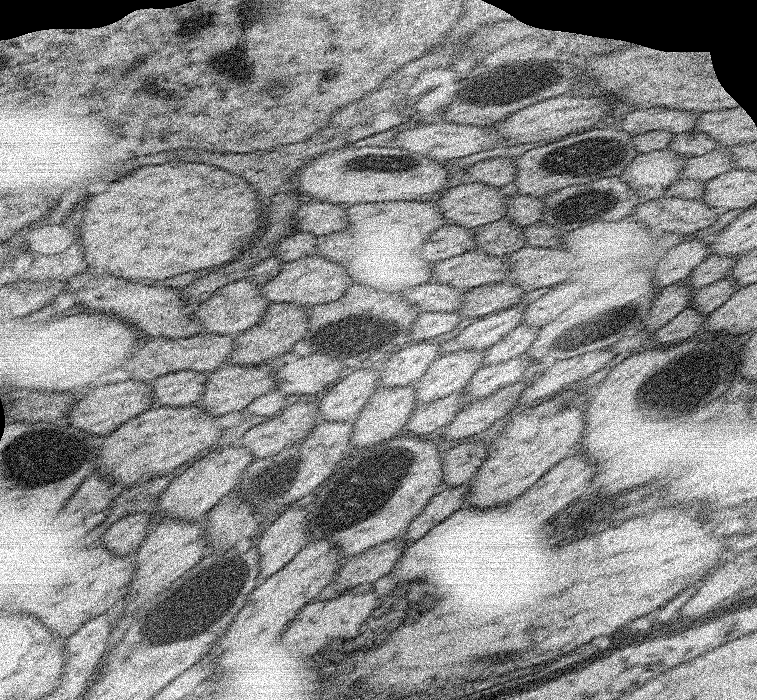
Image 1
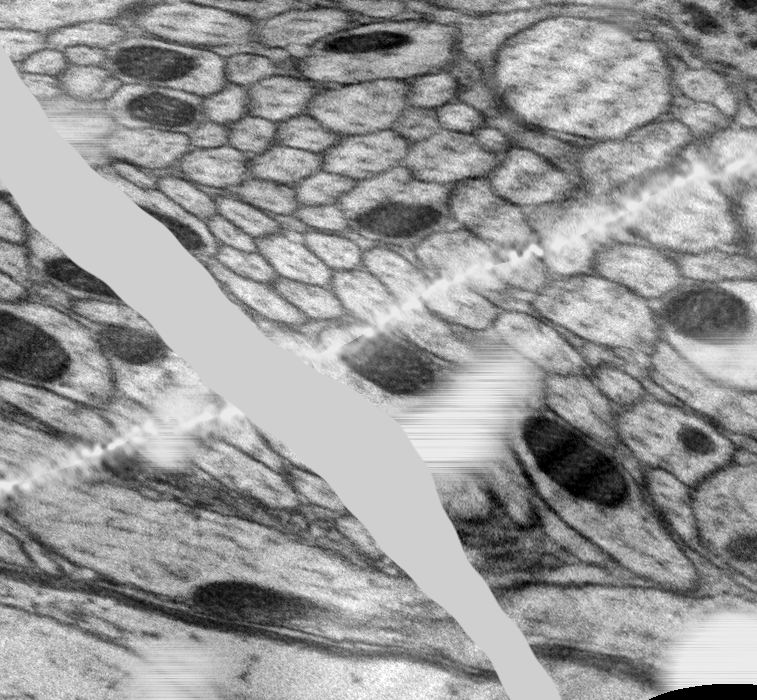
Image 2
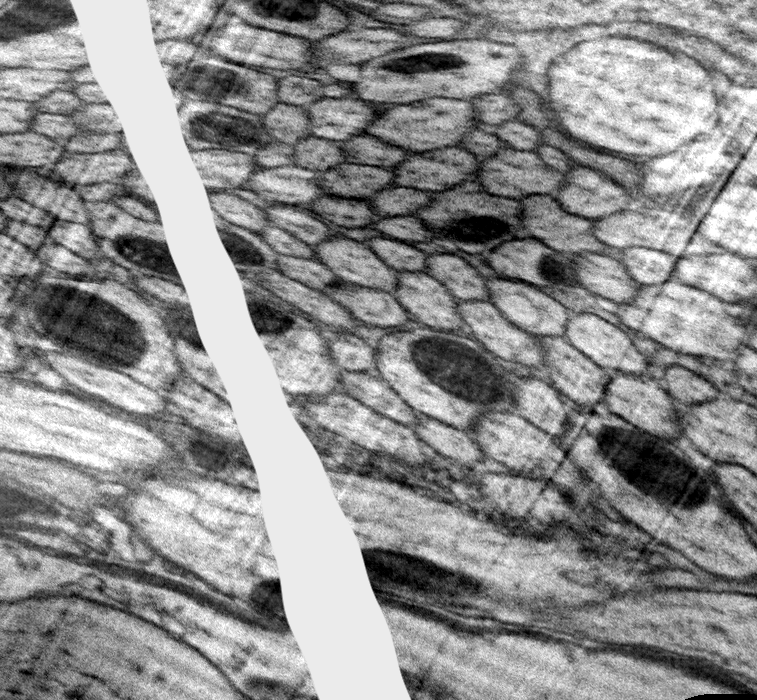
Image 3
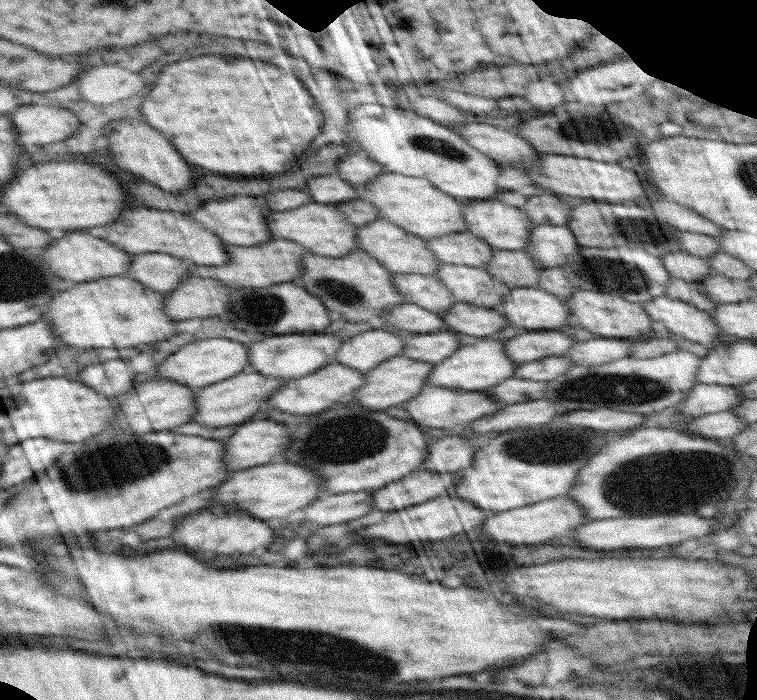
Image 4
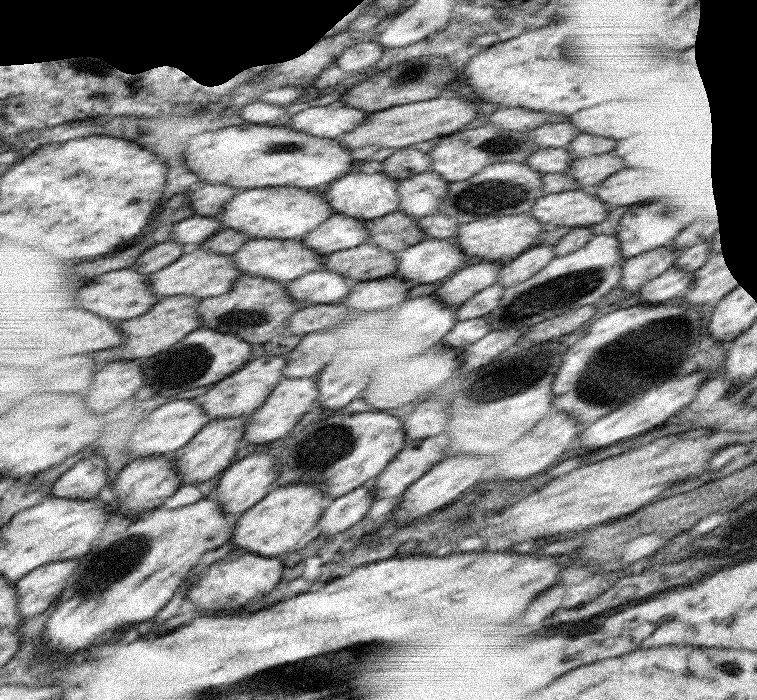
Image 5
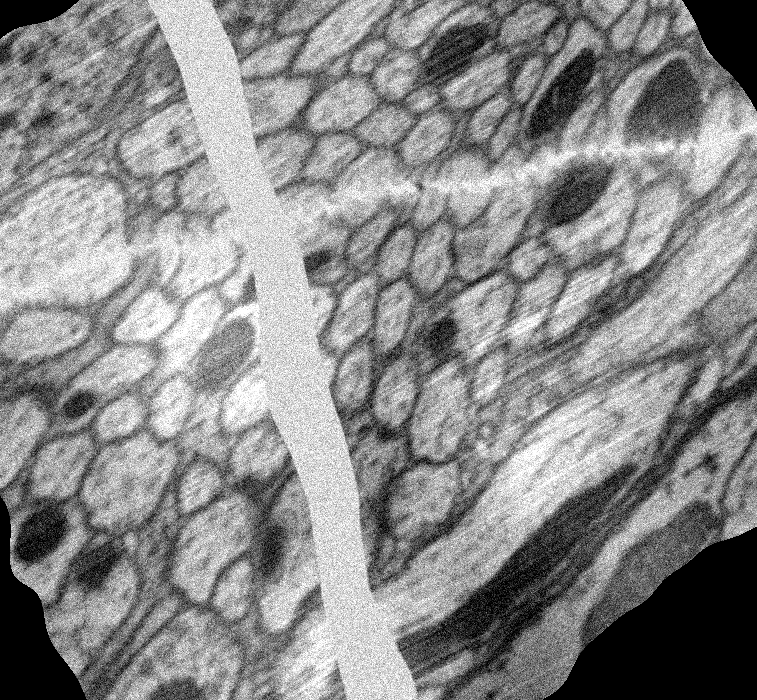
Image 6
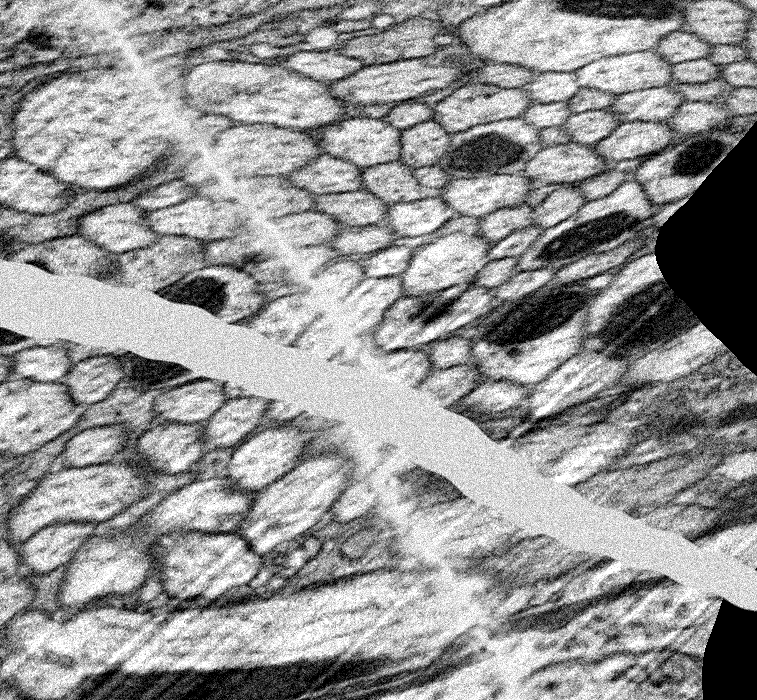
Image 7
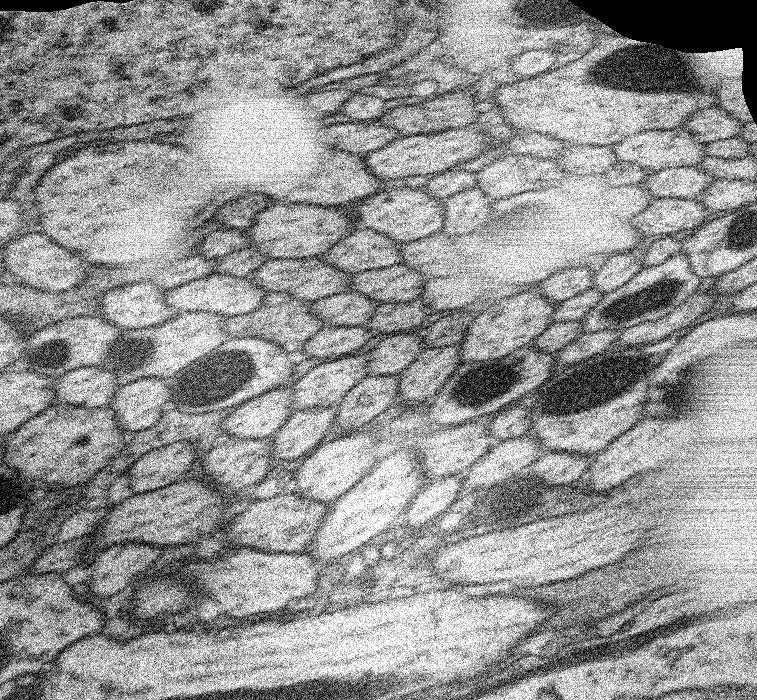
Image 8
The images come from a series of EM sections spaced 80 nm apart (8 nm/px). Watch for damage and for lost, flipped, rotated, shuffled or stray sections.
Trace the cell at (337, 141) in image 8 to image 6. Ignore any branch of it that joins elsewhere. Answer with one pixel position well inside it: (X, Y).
(268, 59)

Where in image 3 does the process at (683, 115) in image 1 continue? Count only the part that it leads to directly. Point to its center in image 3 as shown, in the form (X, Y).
(178, 52)

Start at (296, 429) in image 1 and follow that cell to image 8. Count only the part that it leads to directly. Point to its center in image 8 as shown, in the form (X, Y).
(320, 387)

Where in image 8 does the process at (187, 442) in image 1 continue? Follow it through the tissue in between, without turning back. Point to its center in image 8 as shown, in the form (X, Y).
(62, 449)

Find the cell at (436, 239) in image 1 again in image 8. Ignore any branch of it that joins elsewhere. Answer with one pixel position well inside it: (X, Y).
(364, 250)

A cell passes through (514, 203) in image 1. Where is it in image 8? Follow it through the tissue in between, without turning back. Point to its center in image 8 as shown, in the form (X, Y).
(464, 213)

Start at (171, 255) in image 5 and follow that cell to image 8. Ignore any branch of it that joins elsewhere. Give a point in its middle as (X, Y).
(192, 267)

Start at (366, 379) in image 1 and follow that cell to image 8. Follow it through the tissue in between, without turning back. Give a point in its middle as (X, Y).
(392, 357)

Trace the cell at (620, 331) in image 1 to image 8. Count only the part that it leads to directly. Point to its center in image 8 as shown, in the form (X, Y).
(655, 291)

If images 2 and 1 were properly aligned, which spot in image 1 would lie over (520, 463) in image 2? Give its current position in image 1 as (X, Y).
(252, 600)

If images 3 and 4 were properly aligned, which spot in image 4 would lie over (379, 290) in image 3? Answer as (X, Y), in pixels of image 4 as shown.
(434, 389)

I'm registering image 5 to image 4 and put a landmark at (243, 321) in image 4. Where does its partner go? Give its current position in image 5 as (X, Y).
(175, 383)

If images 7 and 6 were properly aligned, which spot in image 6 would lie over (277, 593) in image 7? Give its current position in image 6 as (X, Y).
(485, 482)

